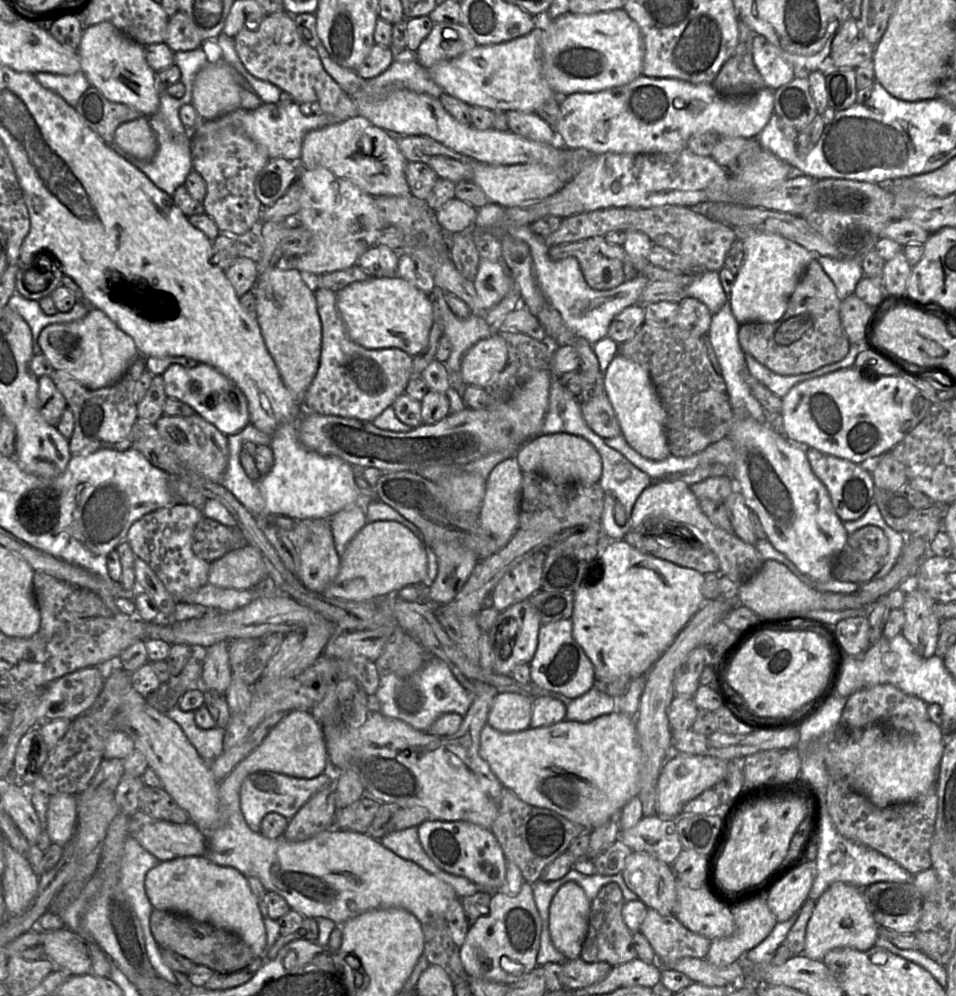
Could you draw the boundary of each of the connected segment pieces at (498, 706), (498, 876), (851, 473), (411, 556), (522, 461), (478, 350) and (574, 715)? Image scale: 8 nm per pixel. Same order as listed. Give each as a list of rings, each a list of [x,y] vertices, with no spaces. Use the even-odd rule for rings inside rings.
[[[513,692],[498,693],[487,716],[494,729],[511,733],[530,727],[532,699]]]
[[[426,819],[417,826],[417,830],[421,846],[438,867],[483,885],[493,892],[501,889],[505,881],[506,858],[490,828],[465,820]]]
[[[811,447],[806,450],[806,455],[813,473],[827,488],[832,506],[839,518],[846,522],[861,517],[873,502],[875,485],[872,474],[860,464],[825,454]]]
[[[367,521],[348,543],[340,556],[340,568],[334,581],[322,592],[327,597],[366,601],[393,595],[409,585],[431,584],[427,576],[424,541],[396,521]]]
[[[539,434],[525,443],[515,456],[523,472],[539,472],[559,484],[594,484],[602,475],[598,451],[586,439],[572,434]]]
[[[500,334],[474,344],[461,362],[461,377],[466,385],[487,386],[505,368],[508,349]]]
[[[595,687],[567,704],[566,720],[586,722],[617,711],[618,698],[609,696]]]

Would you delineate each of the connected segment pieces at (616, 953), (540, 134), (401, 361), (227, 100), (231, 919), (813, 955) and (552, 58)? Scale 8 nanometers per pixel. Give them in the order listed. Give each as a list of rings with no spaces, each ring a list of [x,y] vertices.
[[[608,883],[599,890],[590,903],[588,930],[580,953],[582,960],[588,963],[615,963],[636,955],[632,931],[627,927],[622,917],[624,903],[621,889],[616,883]]]
[[[509,110],[506,117],[511,132],[536,142],[555,142],[555,131],[537,113]]]
[[[315,288],[314,294],[322,326],[322,344],[317,373],[302,400],[305,412],[372,422],[404,393],[412,377],[413,358],[399,348],[367,349],[355,343],[349,337],[338,310],[337,293],[325,288]]]
[[[224,60],[209,62],[196,75],[192,101],[201,119],[215,119],[241,108],[241,85]]]
[[[205,855],[177,857],[160,861],[145,876],[145,892],[154,909],[189,917],[209,923],[239,936],[251,949],[254,957],[265,955],[266,932],[263,917],[246,877],[237,869],[221,866],[210,861]]]
[[[837,881],[831,884],[816,900],[807,924],[804,955],[813,960],[822,960],[827,952],[836,948],[853,948],[867,951],[875,944],[879,925],[864,899],[862,888]]]
[[[622,8],[594,14],[566,13],[557,18],[537,16],[536,27],[541,29],[543,73],[558,97],[622,86],[642,74],[643,36]]]

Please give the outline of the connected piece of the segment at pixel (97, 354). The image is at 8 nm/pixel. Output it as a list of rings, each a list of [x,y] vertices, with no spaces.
[[[97,308],[90,309],[83,319],[46,326],[37,341],[54,370],[69,374],[90,390],[117,382],[140,356],[133,339]]]

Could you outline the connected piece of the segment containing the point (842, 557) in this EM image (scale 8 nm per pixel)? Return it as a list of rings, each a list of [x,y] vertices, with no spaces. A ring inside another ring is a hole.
[[[861,527],[848,535],[844,548],[835,559],[832,575],[844,582],[868,582],[884,566],[888,550],[888,540],[881,528]]]

